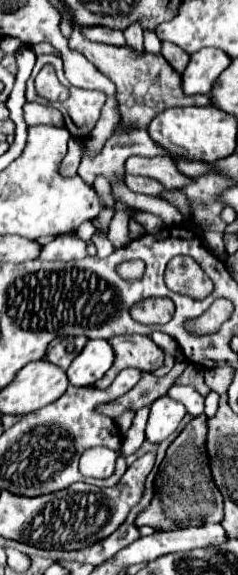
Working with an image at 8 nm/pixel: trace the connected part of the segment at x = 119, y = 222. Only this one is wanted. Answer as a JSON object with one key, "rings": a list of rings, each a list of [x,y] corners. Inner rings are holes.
{"rings":[[[116,203],[116,215],[110,223],[110,231],[108,231],[108,239],[114,245],[114,249],[126,245],[128,239],[128,215],[126,215],[126,205],[124,203]]]}

